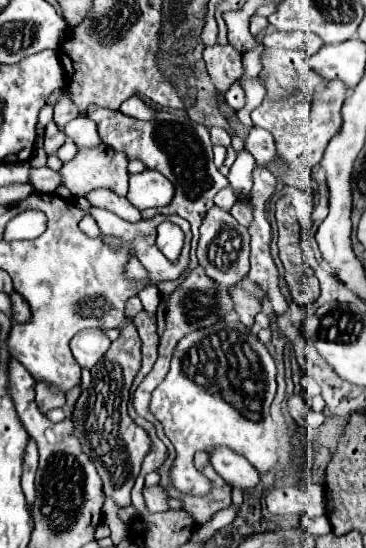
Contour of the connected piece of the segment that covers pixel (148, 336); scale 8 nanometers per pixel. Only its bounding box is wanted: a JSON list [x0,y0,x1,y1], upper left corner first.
[131,312,159,393]

